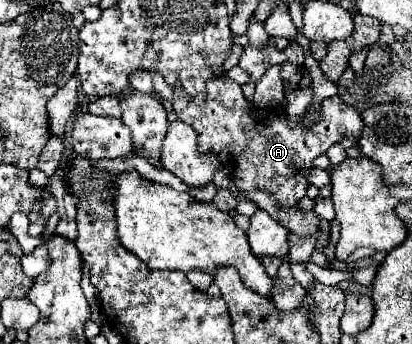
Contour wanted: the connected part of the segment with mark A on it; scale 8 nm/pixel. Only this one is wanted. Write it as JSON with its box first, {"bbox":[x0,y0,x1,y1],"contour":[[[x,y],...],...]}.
{"bbox":[173,76,363,206],"contour":[[[217,76],[213,80],[207,82],[207,90],[205,94],[197,94],[197,96],[189,96],[183,92],[183,88],[177,84],[173,88],[173,110],[177,114],[179,120],[183,120],[185,124],[189,124],[195,132],[197,132],[197,144],[199,144],[199,152],[211,152],[215,156],[219,156],[223,150],[233,158],[235,162],[235,174],[233,174],[233,182],[239,190],[267,190],[271,192],[281,206],[295,206],[307,192],[309,182],[307,182],[307,174],[313,168],[313,160],[321,154],[327,152],[327,148],[331,144],[341,142],[343,136],[353,136],[359,138],[361,130],[363,130],[363,120],[359,116],[359,112],[345,104],[339,96],[331,96],[325,98],[321,102],[319,108],[319,118],[313,122],[313,126],[305,126],[305,114],[299,116],[299,120],[295,124],[289,122],[287,114],[281,112],[269,112],[269,110],[259,110],[255,108],[241,92],[241,86],[231,82],[227,76]]]}

